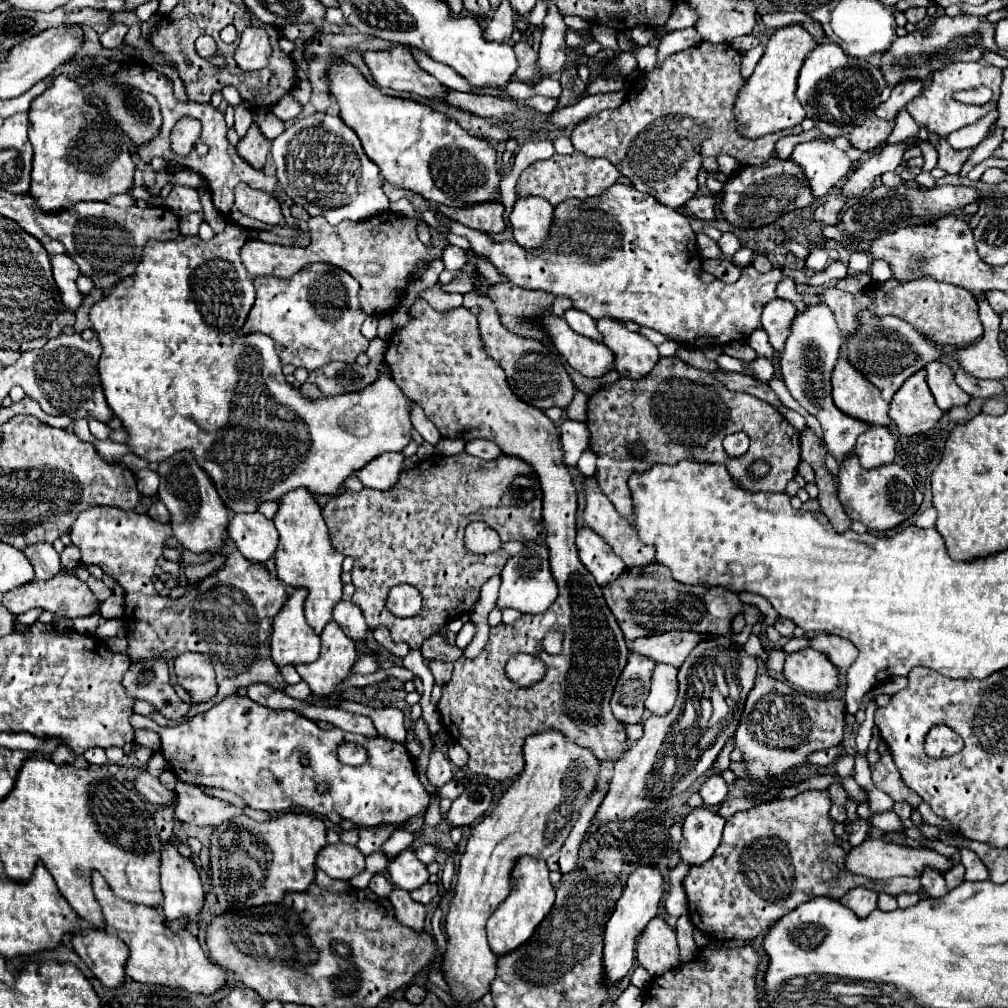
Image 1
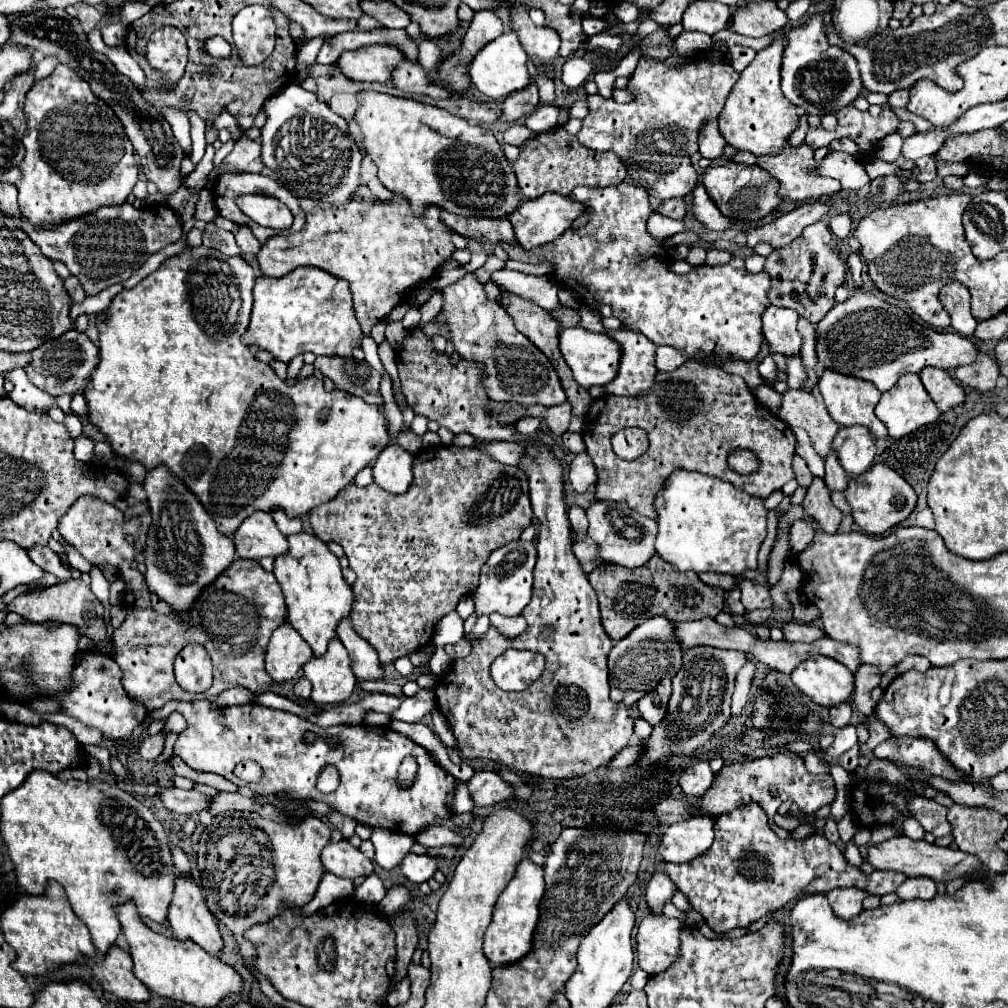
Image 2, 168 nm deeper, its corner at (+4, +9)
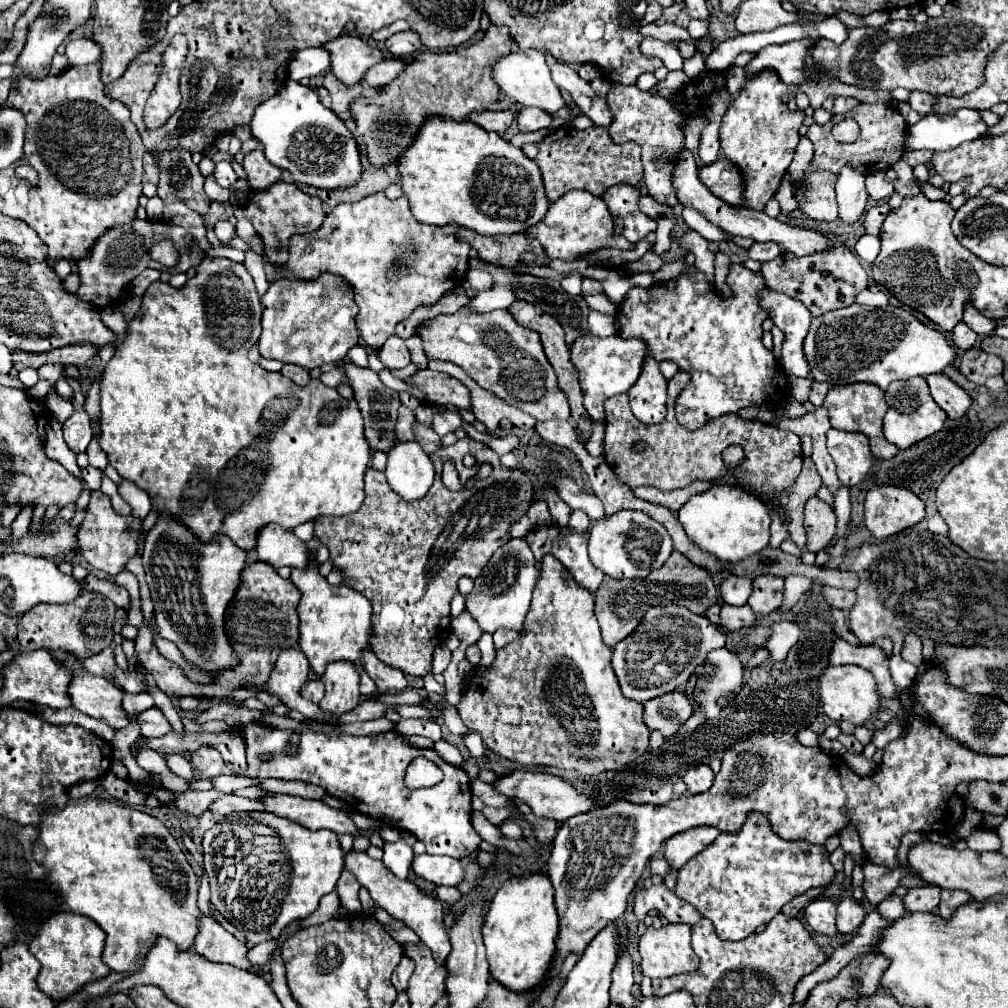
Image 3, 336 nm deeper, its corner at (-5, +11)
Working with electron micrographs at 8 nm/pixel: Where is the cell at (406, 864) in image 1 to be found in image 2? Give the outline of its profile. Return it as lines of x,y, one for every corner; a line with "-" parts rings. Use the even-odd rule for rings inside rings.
408,854
408,856
404,856
404,860
400,864
402,874
410,882
416,882
416,884
422,884
428,878
432,878
436,868
438,868
436,860
432,856
428,856
428,854

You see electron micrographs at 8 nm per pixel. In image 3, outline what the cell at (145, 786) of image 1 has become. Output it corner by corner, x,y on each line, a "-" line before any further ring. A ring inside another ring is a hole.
225,794
225,796
219,798
217,802
213,802
209,810
211,810
213,814
219,814
219,816
227,816
227,814
231,814
231,812
253,812
253,810
267,812
267,808
263,806
263,802
249,800
249,798
239,798
239,796
235,796
235,794

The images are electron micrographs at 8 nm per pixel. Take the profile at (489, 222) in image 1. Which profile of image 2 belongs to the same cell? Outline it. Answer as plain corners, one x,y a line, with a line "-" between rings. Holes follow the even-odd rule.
440,210
442,222
452,228
454,232
462,234
462,236
470,236
478,242
492,242
498,244
500,240
504,242
514,242
514,230
510,220
504,218
462,218
462,216
454,216
450,212

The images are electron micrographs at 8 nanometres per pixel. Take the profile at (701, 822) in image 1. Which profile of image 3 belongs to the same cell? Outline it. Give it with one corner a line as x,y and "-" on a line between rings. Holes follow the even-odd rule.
701,826
685,830
683,834
675,834
665,844
665,860
669,862
669,874
665,876
665,886
669,890
677,884
677,872
685,866
687,860
703,852
721,832
713,826

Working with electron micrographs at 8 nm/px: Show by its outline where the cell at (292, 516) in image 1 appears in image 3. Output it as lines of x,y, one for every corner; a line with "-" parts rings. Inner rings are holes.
313,554
305,570
291,570
291,582
301,590
301,602
297,606
301,618
299,650
307,656
313,672
323,676
325,666
339,660
347,660
359,666
361,654
369,648
371,638
371,602
349,586
329,586
327,580
319,574

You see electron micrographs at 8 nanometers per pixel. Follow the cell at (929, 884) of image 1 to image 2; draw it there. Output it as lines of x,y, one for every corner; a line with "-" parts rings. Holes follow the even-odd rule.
924,876
918,878
908,878
898,890
896,890
898,898
902,900
912,900
912,898
922,898
922,900
930,900
936,896
936,882

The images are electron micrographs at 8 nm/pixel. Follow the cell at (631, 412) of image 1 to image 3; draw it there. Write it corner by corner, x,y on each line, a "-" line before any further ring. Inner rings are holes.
677,372
669,380
669,386
667,386
667,416
665,416
665,420
661,424
647,426
647,424
639,422
631,414
627,394
615,394
615,396
607,398
607,402
603,404
605,406
605,460
609,462
613,472
621,478
621,482
625,482
629,488
655,486
655,488
659,488
663,492
669,492
669,490
675,490
675,488
683,488
683,486
687,486
687,484
691,484
695,480
713,480
713,478
719,478
725,472
721,452
731,444
739,444
745,450
745,460
735,470
735,476
741,480
741,484
745,488
751,488
751,490
755,490
759,494
765,494
765,496
777,496
785,488
793,486
793,482
799,476
801,462
803,462
799,436
795,436
791,432
785,432
785,430
779,430
775,426
763,424
759,420
743,420
737,414
719,416
717,420
713,420
713,422
709,422
709,424
705,424
705,426
701,426
697,430
687,430
685,426
681,426
677,422
677,418
675,418
675,400
677,400
679,392
689,384
689,378
691,376
687,372
-
639,442
645,444
645,448
641,452
633,450
633,446
639,444

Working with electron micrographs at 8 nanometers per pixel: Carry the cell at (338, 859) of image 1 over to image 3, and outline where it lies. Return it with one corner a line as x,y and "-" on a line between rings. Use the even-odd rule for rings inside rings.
351,850
351,852
345,856
345,868
351,870
351,872
357,876
359,884
369,890
369,896
373,898
373,902
375,902
379,908
383,908
391,918
401,920
407,928
411,928
411,930
419,936
419,940
421,940
423,944
429,946
429,950
431,950
435,962
445,964
445,960
447,960
447,956
449,956
449,952
451,952
451,940
449,940
447,930
445,930
445,924
443,924
443,904
441,904
437,898
425,894
423,890
419,890
419,888
417,888
413,882
409,882
409,880
395,878
395,876
391,874
391,870
387,870
387,868
383,866
381,860
373,860
373,858
369,858
365,852
355,852
355,850

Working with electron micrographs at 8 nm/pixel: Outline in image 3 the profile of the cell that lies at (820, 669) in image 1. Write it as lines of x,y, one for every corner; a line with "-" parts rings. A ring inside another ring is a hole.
829,666
821,676
819,694
821,694
825,714
835,722
847,720
855,726
863,726
869,720
877,718
877,714
883,710
881,696
875,686
875,678
859,666

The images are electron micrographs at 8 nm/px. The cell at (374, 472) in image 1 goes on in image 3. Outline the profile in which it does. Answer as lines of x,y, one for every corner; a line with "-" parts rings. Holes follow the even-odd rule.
401,442
389,450
385,476
403,500
421,500
433,484
433,464
417,442

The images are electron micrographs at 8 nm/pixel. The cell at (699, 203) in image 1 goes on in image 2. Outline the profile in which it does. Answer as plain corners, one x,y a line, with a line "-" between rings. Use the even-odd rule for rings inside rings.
672,198
672,200
666,200
658,208
658,212
660,214
666,214
670,218
684,218
686,216
686,208
688,208
688,204
686,204
684,198

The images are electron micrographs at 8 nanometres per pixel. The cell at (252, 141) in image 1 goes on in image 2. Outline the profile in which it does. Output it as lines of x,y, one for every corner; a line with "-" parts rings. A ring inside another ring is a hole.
242,134
234,150
224,158
222,168
230,172
262,172
262,144

